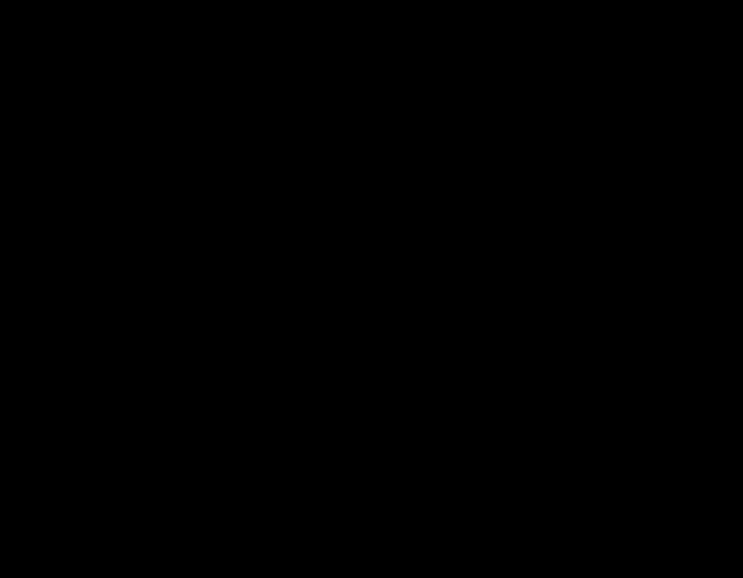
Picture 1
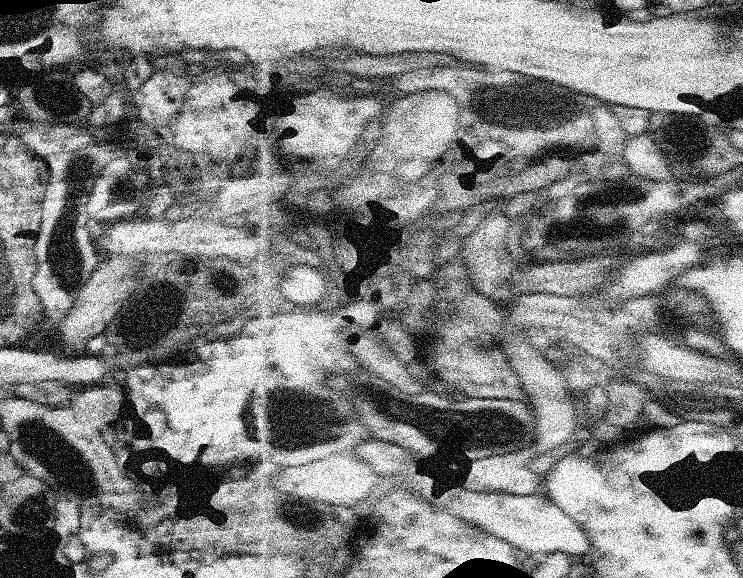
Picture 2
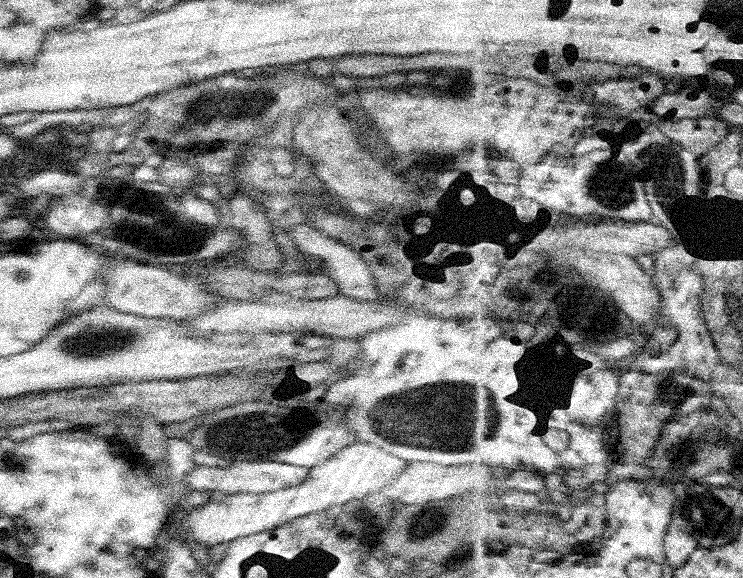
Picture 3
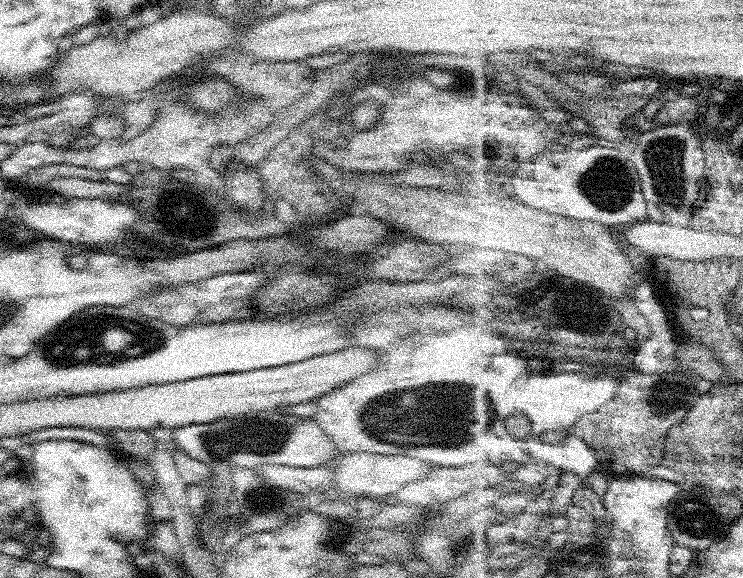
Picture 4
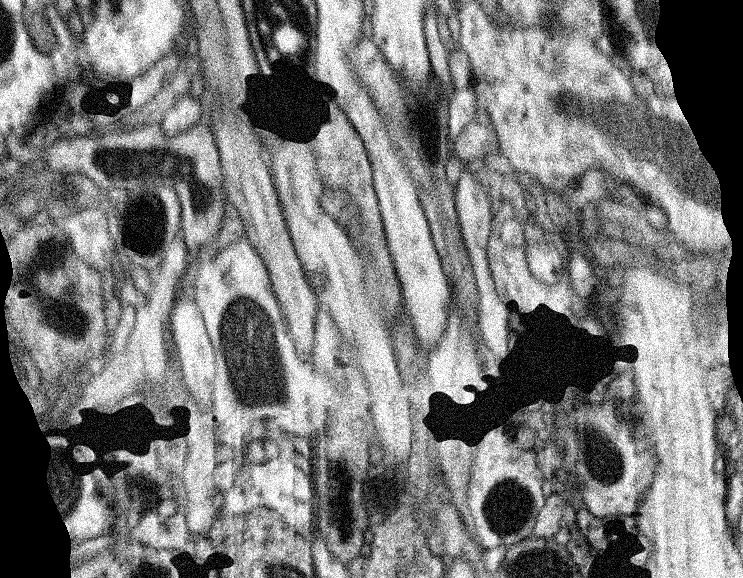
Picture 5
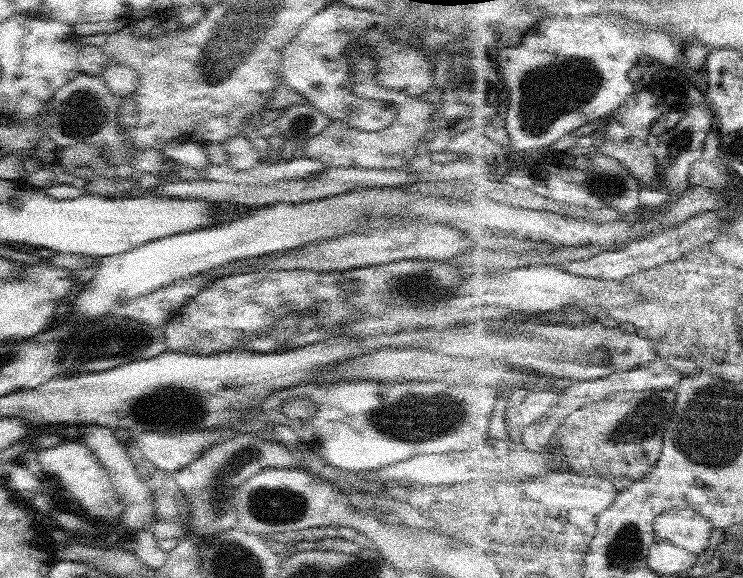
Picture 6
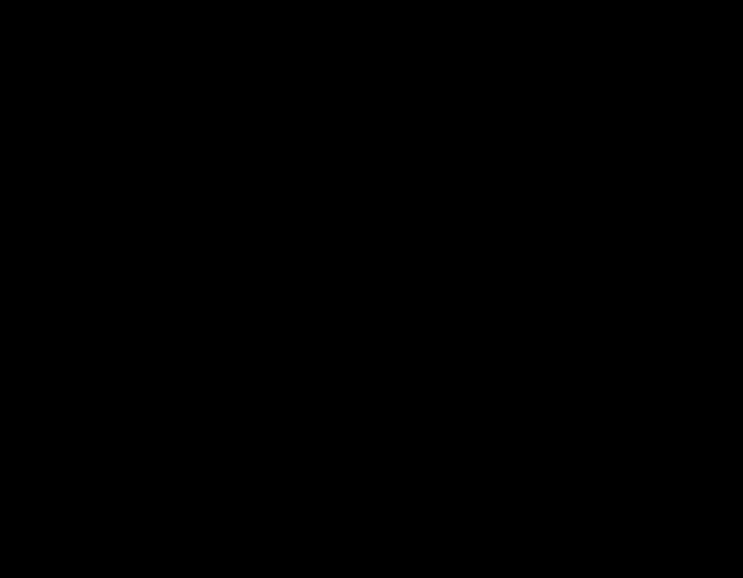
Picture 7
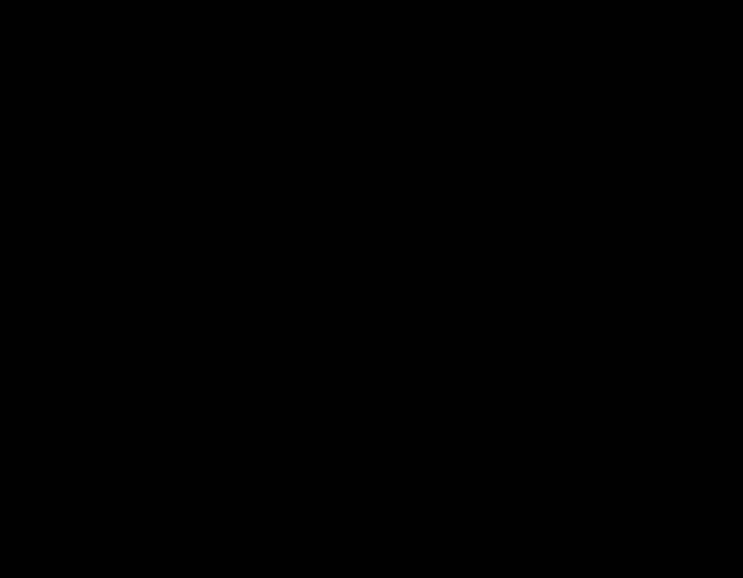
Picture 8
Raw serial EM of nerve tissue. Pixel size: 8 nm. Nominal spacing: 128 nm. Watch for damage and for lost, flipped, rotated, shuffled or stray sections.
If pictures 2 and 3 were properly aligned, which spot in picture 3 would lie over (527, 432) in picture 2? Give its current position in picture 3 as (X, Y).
(215, 432)

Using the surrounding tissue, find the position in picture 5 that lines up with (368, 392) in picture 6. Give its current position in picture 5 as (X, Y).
(269, 300)

